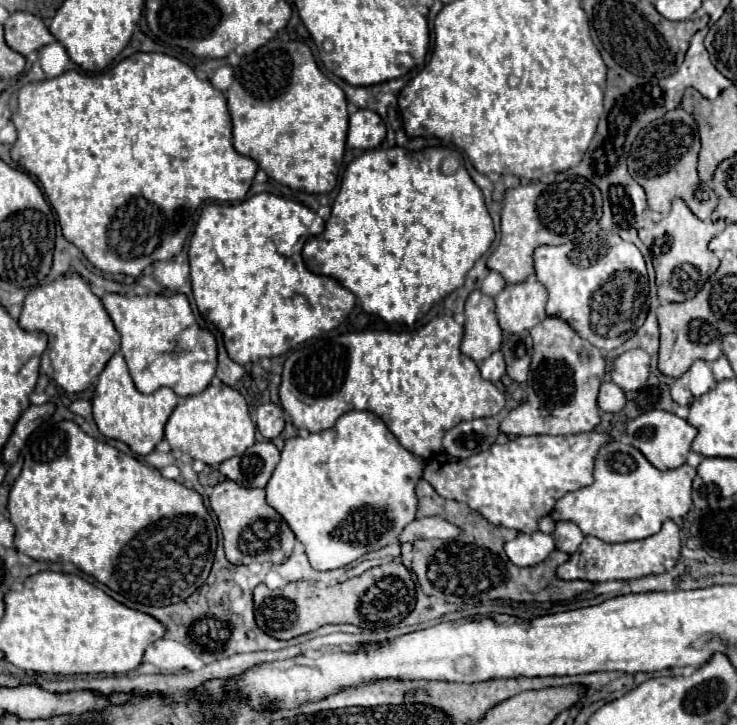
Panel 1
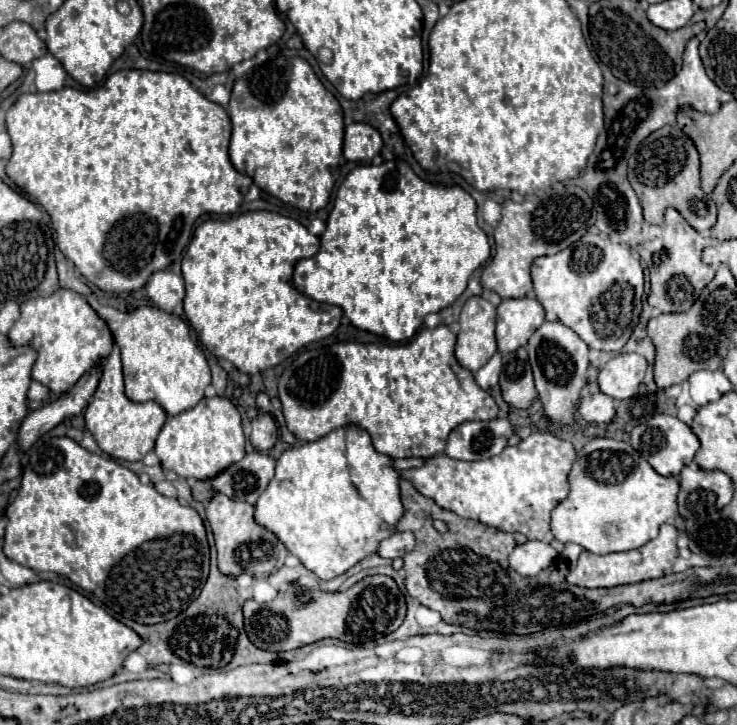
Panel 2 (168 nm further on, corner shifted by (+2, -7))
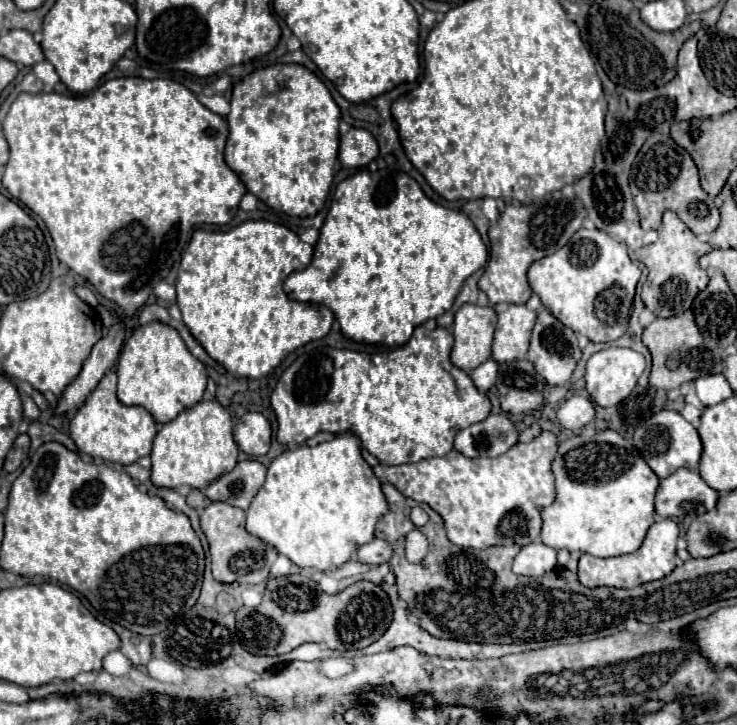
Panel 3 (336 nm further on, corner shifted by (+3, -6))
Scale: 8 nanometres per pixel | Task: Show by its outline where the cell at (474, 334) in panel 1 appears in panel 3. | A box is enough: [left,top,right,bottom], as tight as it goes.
[452,305,496,371]

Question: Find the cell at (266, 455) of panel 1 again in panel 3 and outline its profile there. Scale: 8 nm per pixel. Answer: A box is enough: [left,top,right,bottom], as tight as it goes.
[204,459,266,511]

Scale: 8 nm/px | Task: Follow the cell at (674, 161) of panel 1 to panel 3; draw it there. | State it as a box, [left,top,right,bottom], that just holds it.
[630,133,720,235]

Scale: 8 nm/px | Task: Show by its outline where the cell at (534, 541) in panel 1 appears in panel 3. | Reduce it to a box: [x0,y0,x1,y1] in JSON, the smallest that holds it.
[514,541,556,577]

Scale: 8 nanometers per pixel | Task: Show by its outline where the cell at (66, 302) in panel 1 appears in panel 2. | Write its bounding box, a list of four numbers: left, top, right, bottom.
[9,288,113,394]

